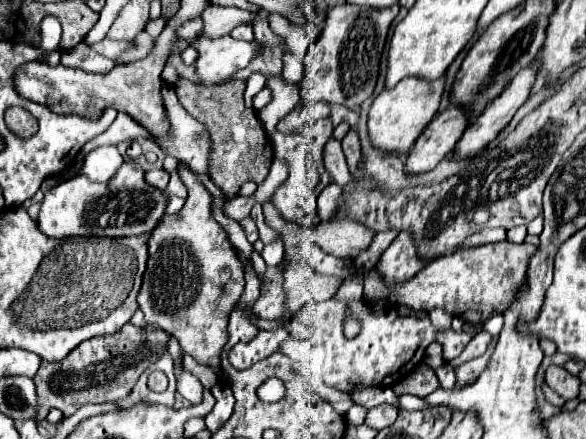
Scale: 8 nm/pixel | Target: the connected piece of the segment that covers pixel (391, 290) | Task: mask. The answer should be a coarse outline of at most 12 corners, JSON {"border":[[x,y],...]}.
{"border":[[508,241],[430,261],[364,299],[442,307],[478,325],[524,285],[534,245]]}

